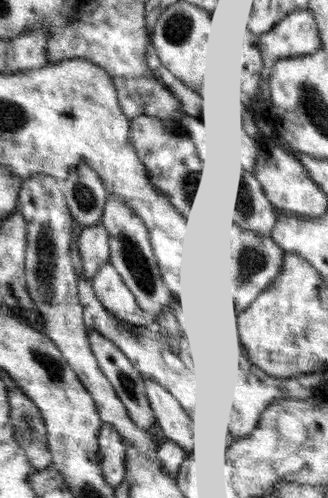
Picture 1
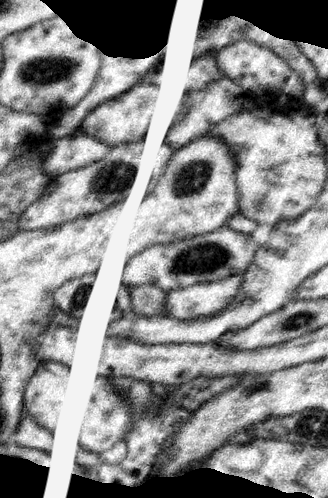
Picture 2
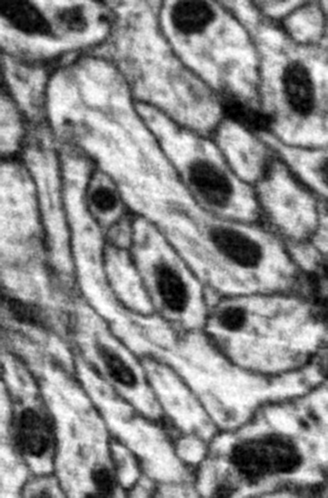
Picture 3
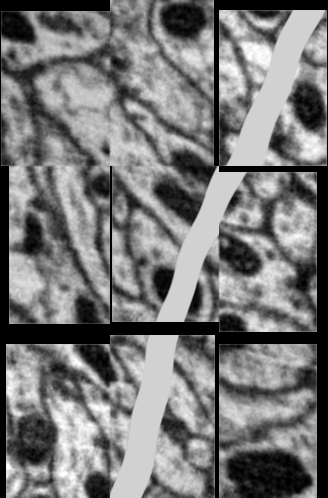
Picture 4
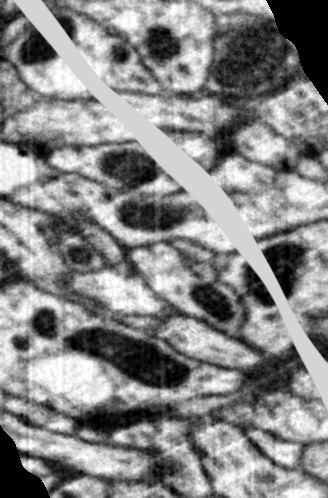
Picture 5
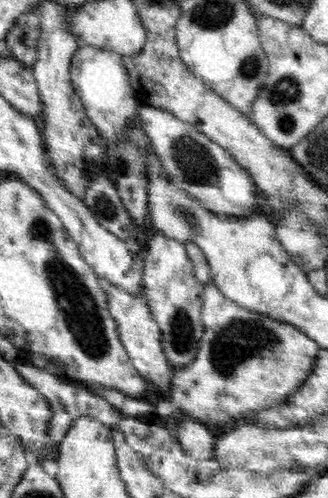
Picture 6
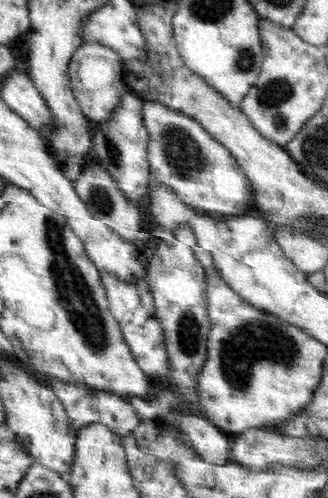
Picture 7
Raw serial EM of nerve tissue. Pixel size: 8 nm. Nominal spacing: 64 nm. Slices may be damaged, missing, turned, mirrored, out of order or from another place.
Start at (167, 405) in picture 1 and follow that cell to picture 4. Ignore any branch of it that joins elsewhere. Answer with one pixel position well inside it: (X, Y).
(180, 400)

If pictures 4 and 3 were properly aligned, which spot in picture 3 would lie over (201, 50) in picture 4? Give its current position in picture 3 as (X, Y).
(211, 42)

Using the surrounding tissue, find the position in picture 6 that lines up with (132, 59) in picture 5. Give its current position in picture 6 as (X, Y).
(255, 83)

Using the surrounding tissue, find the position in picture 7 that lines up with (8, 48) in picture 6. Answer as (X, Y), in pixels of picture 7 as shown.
(3, 52)

